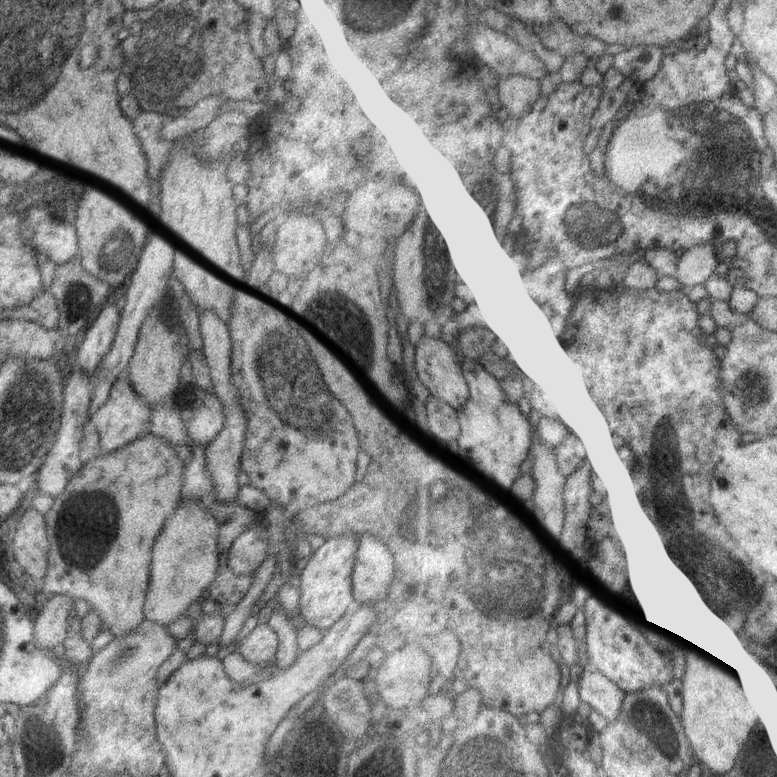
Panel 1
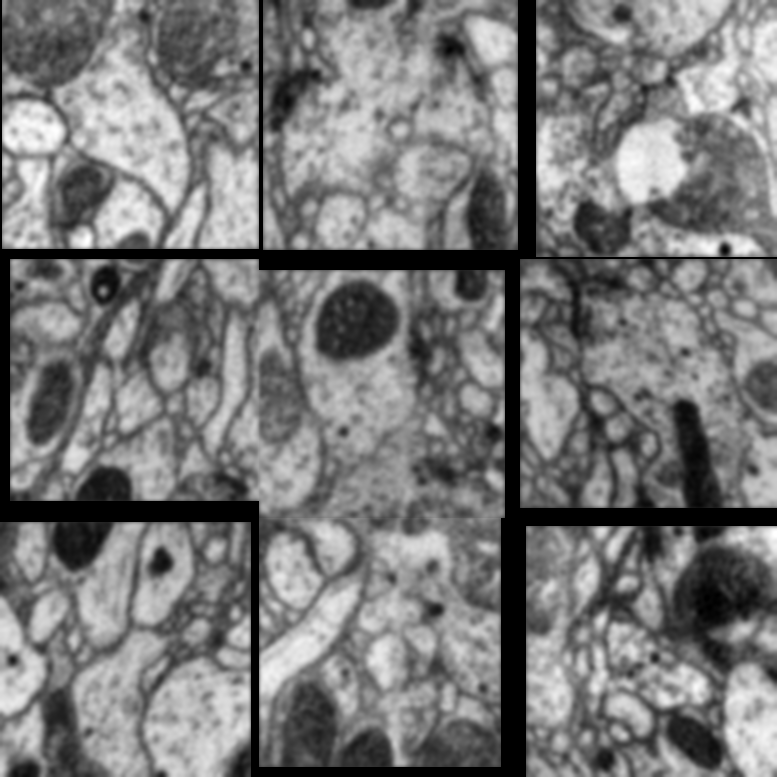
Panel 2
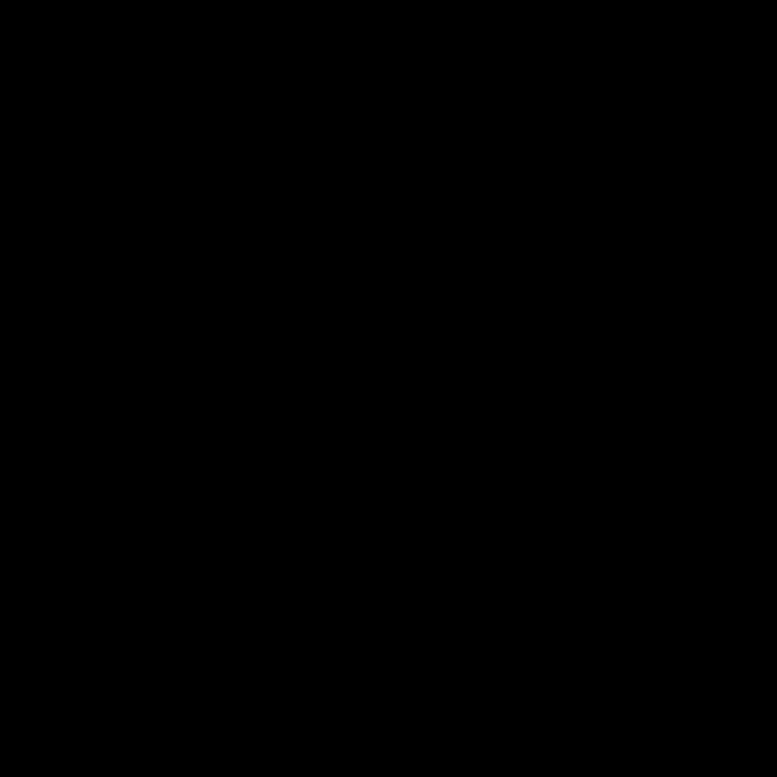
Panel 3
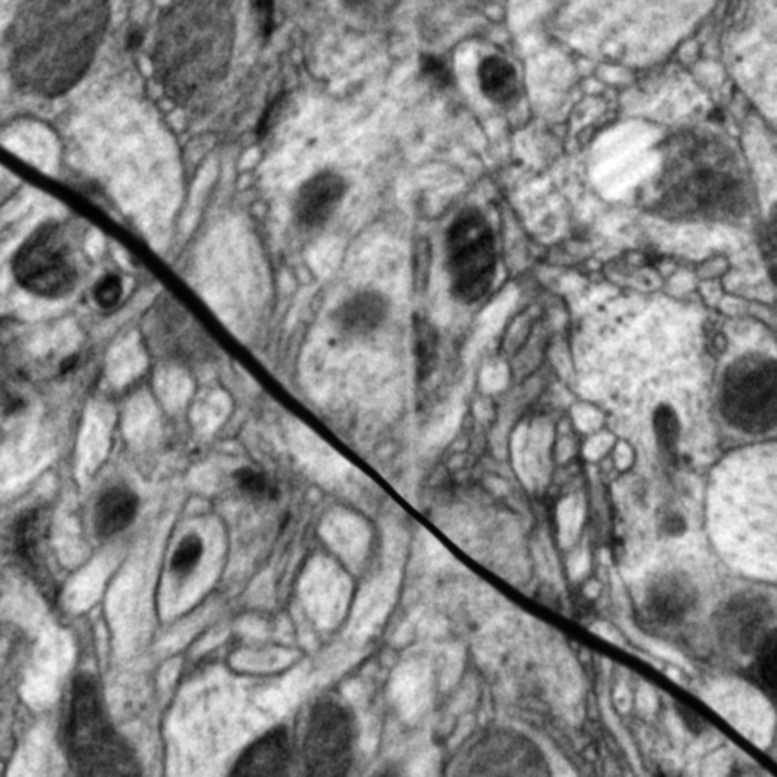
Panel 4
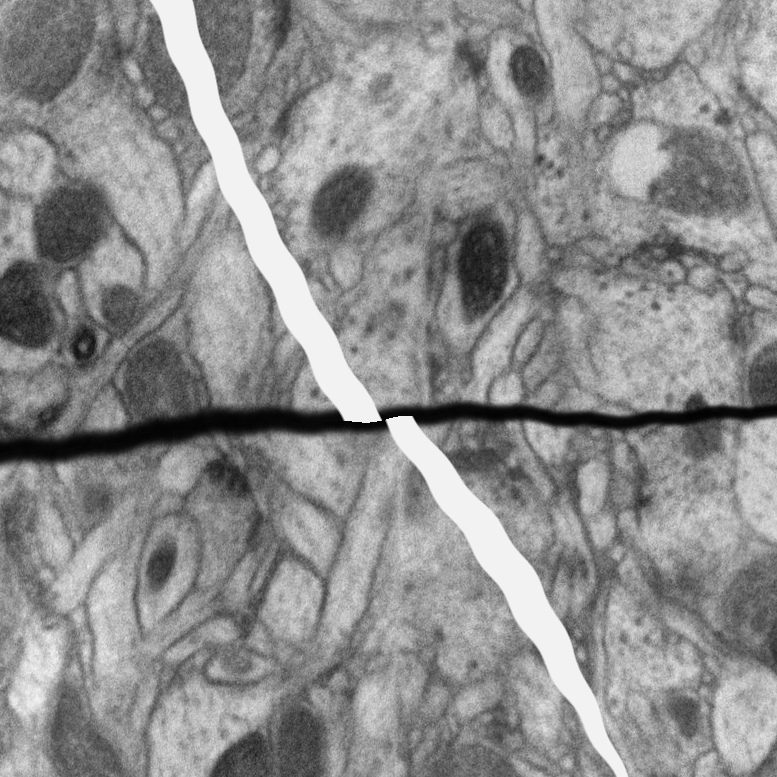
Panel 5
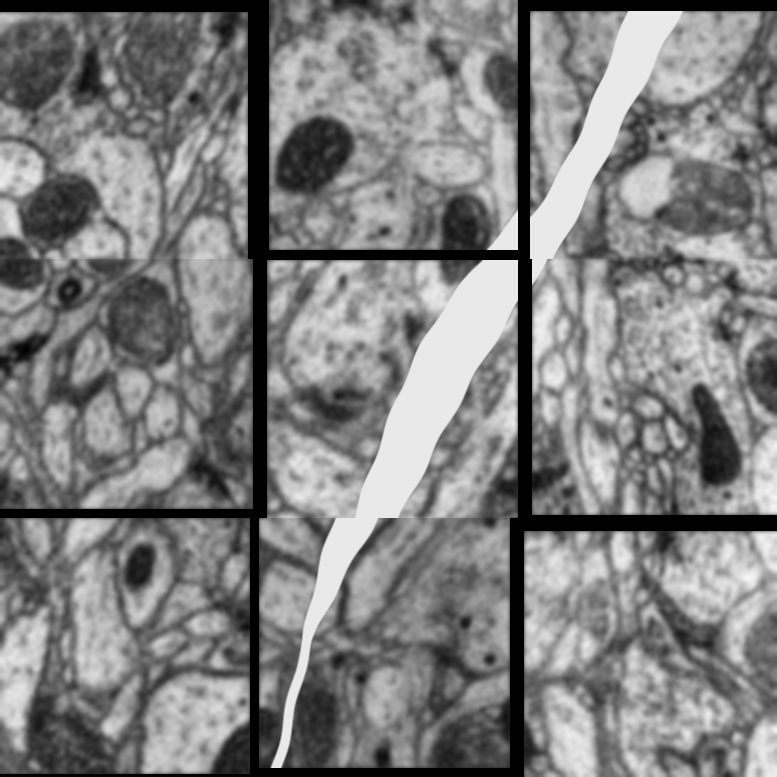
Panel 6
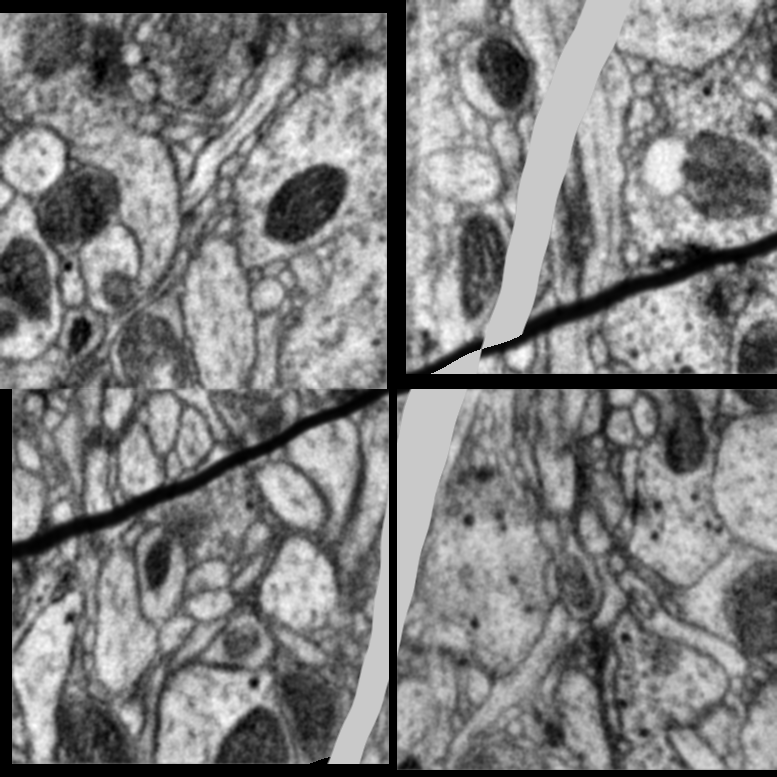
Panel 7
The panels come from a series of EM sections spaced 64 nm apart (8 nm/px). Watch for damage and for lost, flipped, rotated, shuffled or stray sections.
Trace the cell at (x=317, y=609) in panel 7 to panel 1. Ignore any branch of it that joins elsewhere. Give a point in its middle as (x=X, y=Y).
(x=326, y=595)

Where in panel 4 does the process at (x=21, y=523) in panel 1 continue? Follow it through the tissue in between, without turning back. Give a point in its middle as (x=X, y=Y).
(x=67, y=537)

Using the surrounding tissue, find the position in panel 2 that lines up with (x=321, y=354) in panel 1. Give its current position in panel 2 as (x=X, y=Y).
(x=313, y=365)

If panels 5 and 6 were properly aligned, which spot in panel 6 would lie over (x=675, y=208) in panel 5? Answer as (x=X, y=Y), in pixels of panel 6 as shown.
(x=679, y=231)

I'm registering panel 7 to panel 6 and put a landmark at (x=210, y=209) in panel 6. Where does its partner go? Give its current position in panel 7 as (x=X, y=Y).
(x=221, y=224)

